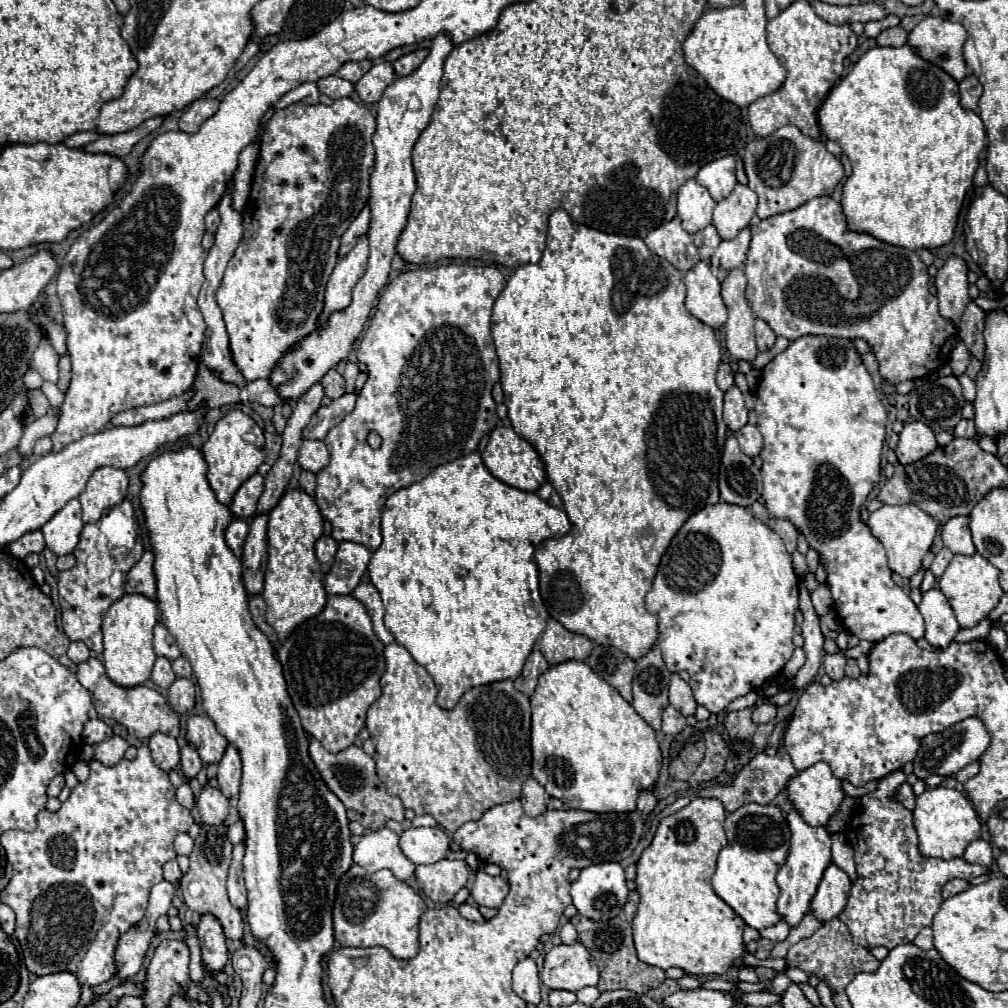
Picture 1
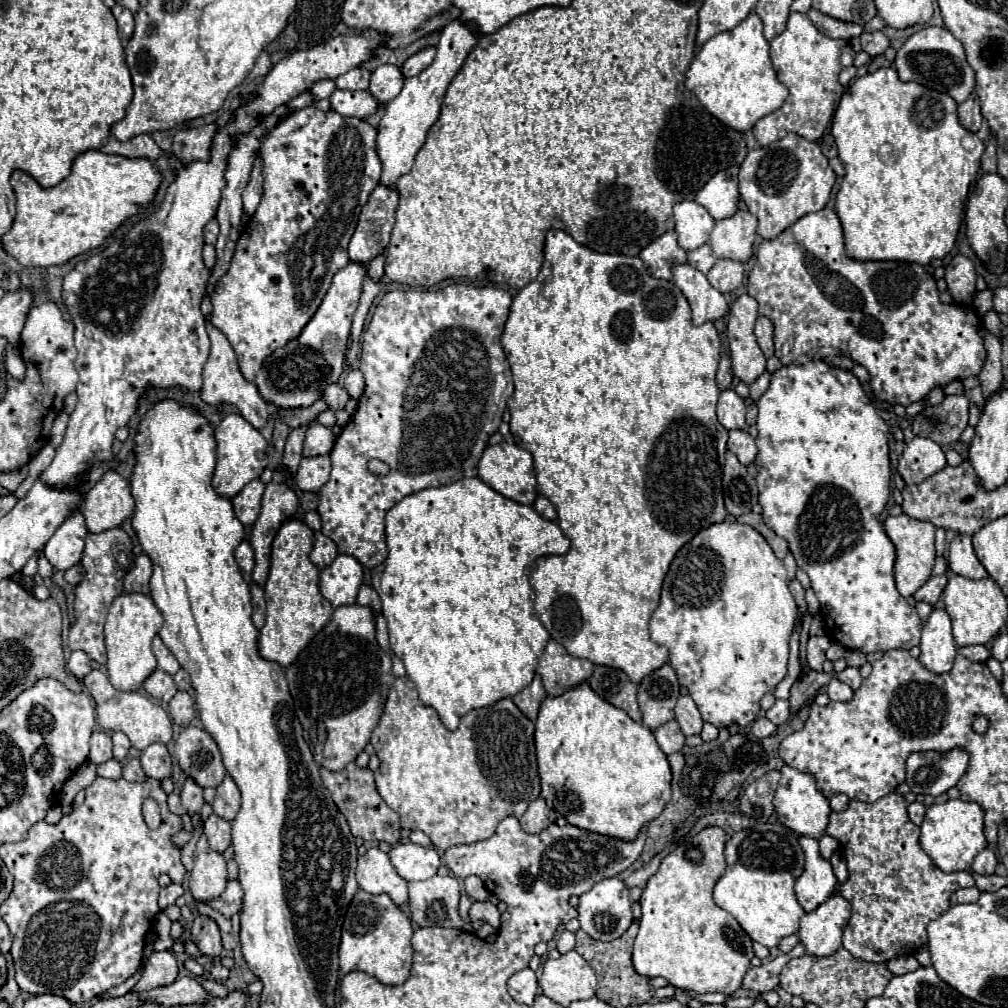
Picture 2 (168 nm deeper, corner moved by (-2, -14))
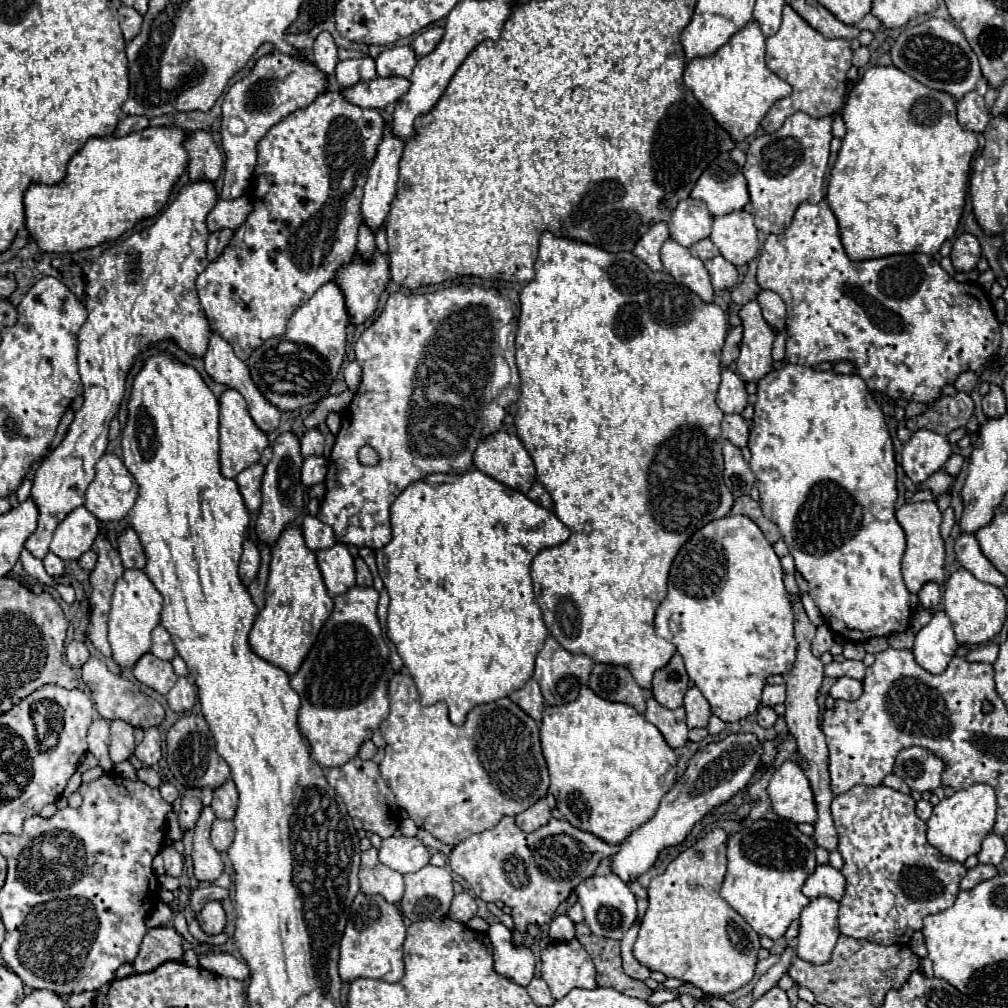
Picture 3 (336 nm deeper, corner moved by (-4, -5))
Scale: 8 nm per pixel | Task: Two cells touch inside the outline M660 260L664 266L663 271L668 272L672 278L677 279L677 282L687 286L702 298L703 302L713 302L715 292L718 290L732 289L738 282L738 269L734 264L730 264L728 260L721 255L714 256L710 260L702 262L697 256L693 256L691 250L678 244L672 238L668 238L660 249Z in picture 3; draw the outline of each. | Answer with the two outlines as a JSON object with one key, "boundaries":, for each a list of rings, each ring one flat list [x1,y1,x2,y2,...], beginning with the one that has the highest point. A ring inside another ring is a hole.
{"boundaries":[[[668,238,661,246,660,260,664,266,663,271,698,294,703,302,713,302,716,291,712,287,710,273,704,262,693,256,690,249]],[[721,255,704,261,705,268,710,273,710,281,715,291,732,289,738,282,738,269]]]}

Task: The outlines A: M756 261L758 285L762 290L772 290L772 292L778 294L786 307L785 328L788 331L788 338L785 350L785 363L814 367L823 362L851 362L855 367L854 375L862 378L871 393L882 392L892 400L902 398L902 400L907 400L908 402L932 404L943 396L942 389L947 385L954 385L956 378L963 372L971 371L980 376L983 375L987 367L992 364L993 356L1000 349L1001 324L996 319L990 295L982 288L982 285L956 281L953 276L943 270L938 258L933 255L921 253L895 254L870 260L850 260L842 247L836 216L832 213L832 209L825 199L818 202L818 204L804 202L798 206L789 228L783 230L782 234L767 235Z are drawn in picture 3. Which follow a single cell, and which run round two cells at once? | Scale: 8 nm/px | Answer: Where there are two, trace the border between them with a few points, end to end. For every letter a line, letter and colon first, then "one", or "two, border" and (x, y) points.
A: one

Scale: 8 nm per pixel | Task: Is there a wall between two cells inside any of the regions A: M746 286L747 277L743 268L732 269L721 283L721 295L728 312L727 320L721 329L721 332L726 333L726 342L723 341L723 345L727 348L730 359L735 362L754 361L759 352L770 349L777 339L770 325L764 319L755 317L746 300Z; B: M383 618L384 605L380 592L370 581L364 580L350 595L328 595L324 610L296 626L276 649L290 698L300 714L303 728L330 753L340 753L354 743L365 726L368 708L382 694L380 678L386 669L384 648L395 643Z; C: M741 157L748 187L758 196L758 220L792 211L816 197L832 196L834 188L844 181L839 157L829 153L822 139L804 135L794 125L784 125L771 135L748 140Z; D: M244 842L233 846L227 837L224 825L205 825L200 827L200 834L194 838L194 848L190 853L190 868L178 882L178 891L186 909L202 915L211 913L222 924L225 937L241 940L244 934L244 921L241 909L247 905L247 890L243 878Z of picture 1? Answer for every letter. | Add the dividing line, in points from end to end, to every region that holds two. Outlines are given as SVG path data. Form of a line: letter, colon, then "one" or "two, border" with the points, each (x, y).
A: two, border (756, 318), (753, 328), (755, 342), (759, 351)
B: two, border (350, 594), (363, 605), (371, 620), (377, 638), (384, 646)
C: one
D: two, border (233, 846), (225, 886), (229, 902), (239, 910)

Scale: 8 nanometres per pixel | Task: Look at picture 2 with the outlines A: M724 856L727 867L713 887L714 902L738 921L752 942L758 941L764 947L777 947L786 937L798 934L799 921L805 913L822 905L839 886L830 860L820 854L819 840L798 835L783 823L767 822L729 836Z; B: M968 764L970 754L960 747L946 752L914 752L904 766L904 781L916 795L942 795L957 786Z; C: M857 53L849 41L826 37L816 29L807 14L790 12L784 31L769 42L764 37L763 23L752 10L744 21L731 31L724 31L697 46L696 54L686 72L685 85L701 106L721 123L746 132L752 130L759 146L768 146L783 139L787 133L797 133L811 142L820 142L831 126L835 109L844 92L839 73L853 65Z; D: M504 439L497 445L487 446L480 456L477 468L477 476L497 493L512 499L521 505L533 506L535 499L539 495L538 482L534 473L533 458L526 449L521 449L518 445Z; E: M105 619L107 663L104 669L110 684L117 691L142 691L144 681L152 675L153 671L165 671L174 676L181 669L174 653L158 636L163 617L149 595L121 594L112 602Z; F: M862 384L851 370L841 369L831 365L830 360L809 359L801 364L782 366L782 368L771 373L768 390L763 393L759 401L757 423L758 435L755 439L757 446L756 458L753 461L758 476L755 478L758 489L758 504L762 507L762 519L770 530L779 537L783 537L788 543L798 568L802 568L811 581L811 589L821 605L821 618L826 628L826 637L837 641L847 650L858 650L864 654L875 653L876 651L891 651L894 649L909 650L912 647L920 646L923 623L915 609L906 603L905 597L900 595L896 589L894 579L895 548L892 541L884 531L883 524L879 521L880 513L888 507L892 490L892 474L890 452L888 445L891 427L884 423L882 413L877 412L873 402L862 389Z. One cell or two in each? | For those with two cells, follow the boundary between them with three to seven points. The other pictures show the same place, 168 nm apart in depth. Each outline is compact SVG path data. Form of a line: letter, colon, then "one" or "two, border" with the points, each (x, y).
A: two, border (801, 836), (798, 843), (803, 853), (803, 868), (794, 881), (793, 890), (805, 912)
B: one
C: two, border (769, 42), (768, 53), (773, 70), (788, 94), (778, 108), (762, 116), (751, 129)
D: one
E: two, border (157, 636), (151, 642), (151, 651), (154, 655), (157, 669)
F: one

